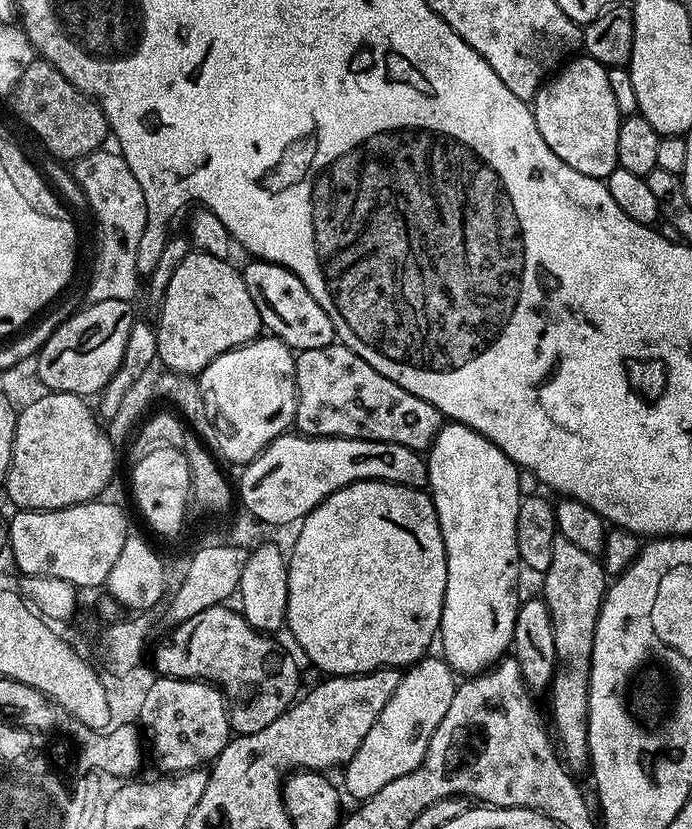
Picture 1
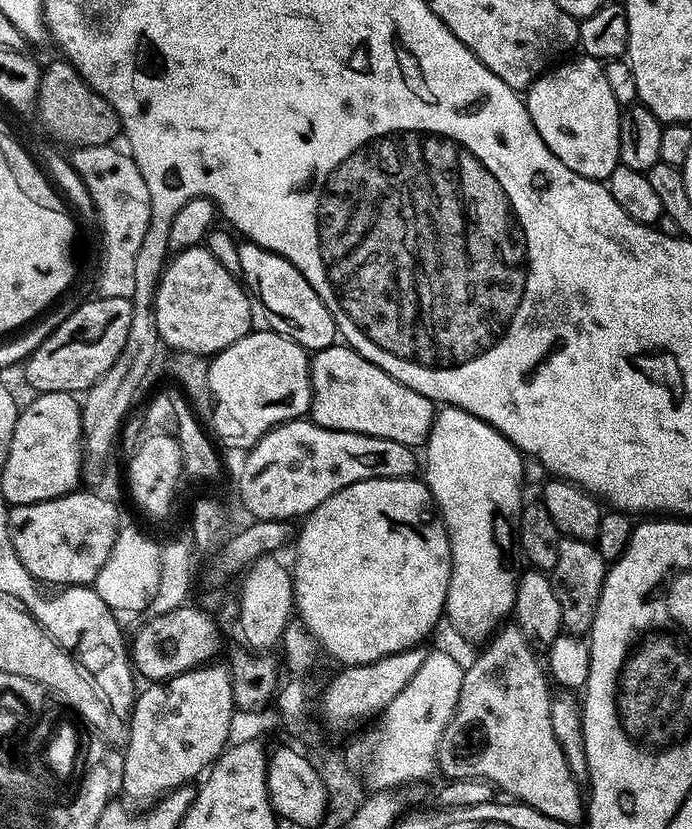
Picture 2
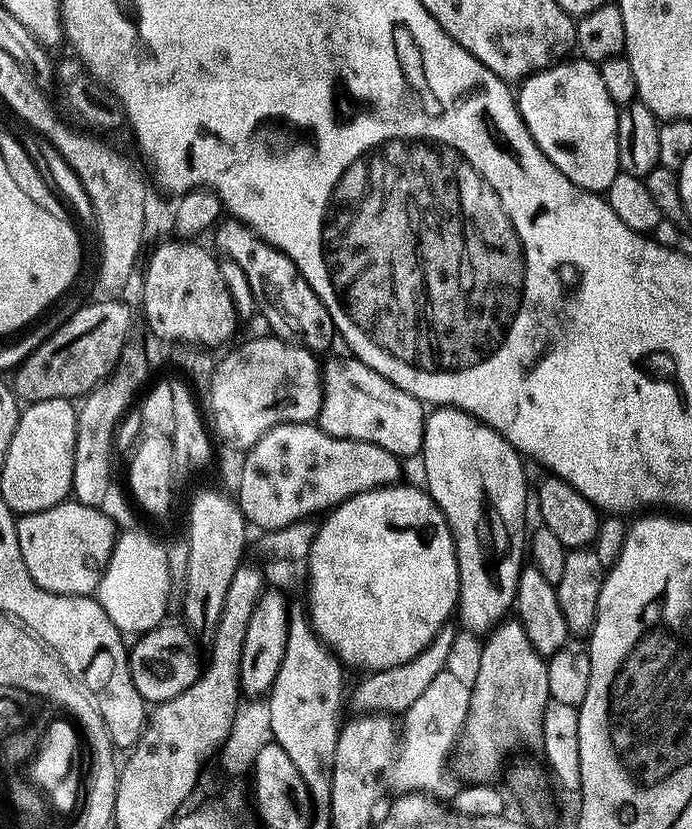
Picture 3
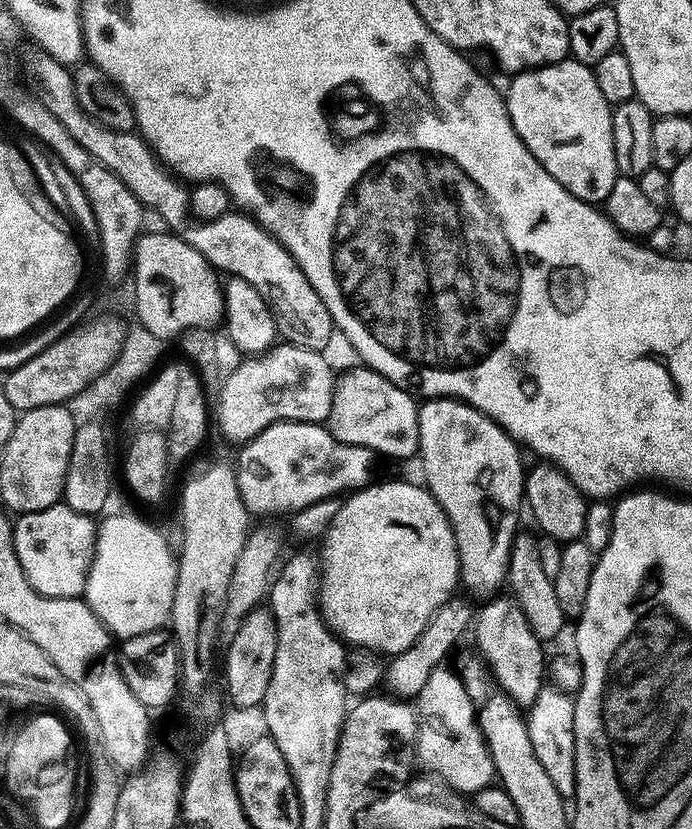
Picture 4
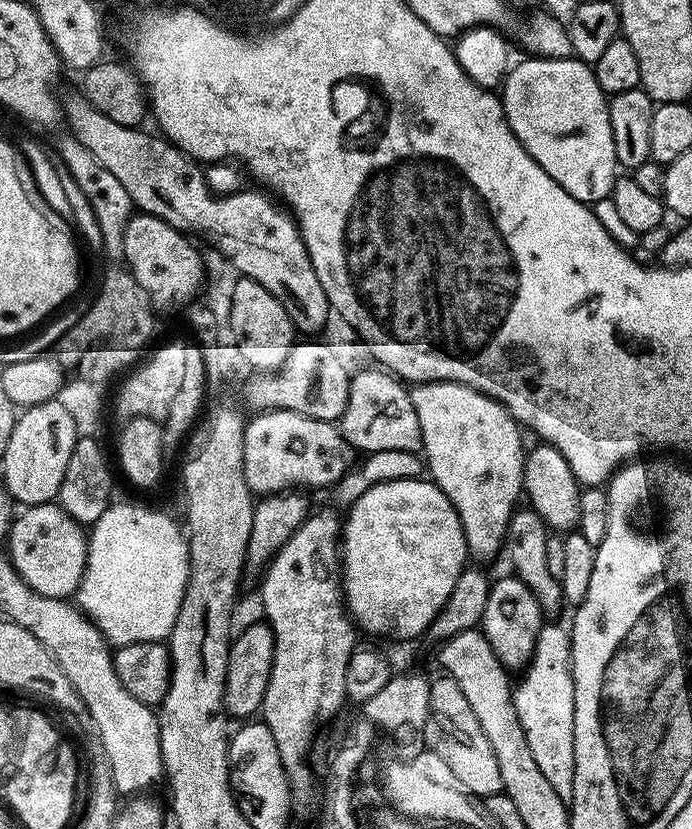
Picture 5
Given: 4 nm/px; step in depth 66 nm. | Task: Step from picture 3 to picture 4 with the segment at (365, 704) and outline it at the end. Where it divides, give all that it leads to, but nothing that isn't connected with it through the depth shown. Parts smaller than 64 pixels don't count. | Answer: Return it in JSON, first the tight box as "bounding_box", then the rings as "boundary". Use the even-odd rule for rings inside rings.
{"bounding_box":[384,594,474,698],"boundary":[[[453,594],[451,598],[441,606],[434,614],[426,626],[416,635],[415,643],[408,647],[408,651],[402,652],[391,657],[388,669],[384,672],[384,684],[389,693],[396,698],[416,698],[419,697],[422,686],[426,686],[426,678],[435,668],[441,667],[445,663],[444,659],[448,656],[448,651],[459,642],[464,636],[464,631],[471,629],[474,624],[474,608],[467,600],[467,595]]]}

